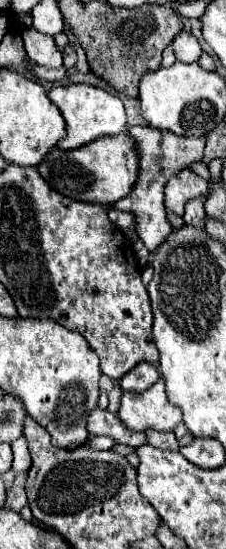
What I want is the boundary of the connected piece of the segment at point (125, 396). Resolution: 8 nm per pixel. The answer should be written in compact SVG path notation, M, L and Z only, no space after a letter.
M162 377L144 393L122 393L120 421L132 431L174 431L182 421L182 413L174 407L164 391Z

